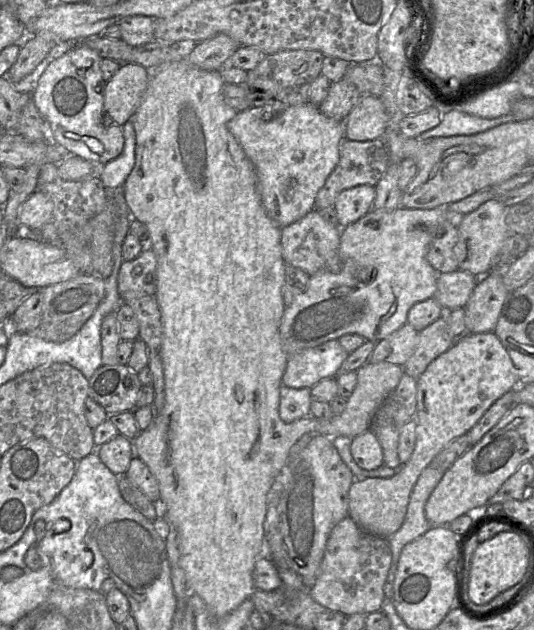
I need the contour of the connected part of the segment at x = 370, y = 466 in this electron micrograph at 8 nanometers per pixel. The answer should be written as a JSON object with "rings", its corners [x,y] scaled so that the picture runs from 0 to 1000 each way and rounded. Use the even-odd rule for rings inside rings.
{"rings":[[[695,681],[659,697],[657,719],[680,746],[697,748],[719,738],[715,708]]]}

